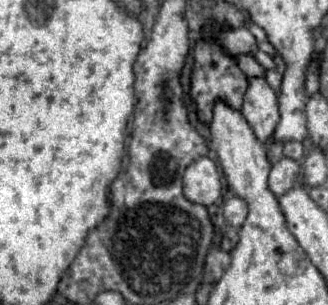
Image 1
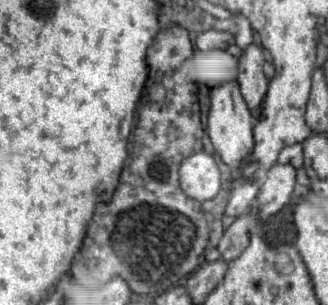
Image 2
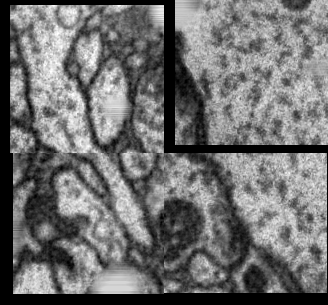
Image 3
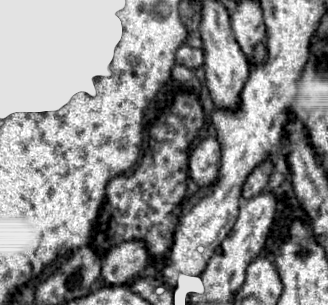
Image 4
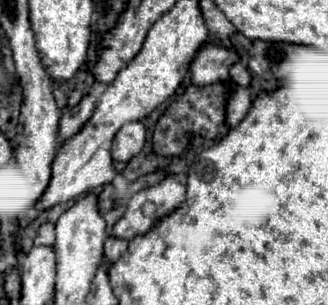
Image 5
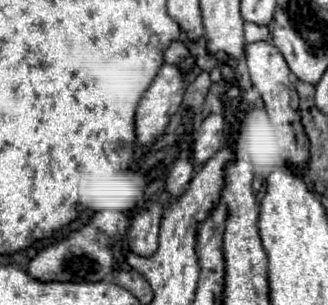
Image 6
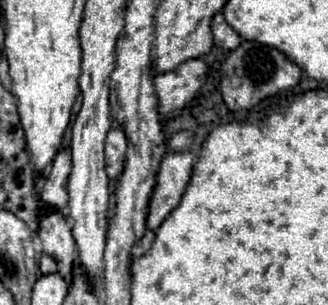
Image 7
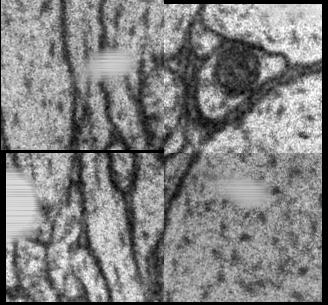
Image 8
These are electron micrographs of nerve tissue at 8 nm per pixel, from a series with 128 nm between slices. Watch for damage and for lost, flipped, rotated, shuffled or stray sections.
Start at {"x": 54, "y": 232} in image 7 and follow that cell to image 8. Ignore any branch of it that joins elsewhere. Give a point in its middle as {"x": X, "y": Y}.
{"x": 85, "y": 267}

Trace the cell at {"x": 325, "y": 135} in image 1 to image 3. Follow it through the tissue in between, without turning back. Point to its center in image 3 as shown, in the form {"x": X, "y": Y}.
{"x": 15, "y": 103}

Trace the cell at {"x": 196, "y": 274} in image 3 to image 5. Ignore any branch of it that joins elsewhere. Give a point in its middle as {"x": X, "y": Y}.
{"x": 211, "y": 63}

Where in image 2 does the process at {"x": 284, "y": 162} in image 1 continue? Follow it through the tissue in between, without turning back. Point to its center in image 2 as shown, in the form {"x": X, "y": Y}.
{"x": 275, "y": 194}

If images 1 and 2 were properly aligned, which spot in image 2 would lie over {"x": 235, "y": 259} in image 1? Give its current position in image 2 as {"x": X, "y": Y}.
{"x": 232, "y": 257}

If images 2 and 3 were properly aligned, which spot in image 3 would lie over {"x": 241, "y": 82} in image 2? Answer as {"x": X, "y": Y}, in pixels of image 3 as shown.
{"x": 95, "y": 83}

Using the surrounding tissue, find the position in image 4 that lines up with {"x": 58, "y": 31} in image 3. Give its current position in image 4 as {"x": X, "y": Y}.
{"x": 280, "y": 27}

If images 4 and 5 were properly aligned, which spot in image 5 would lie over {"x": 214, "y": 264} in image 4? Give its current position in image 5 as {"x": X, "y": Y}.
{"x": 143, "y": 31}

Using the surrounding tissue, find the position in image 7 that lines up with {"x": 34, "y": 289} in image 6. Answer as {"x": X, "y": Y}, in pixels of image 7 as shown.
{"x": 302, "y": 37}

